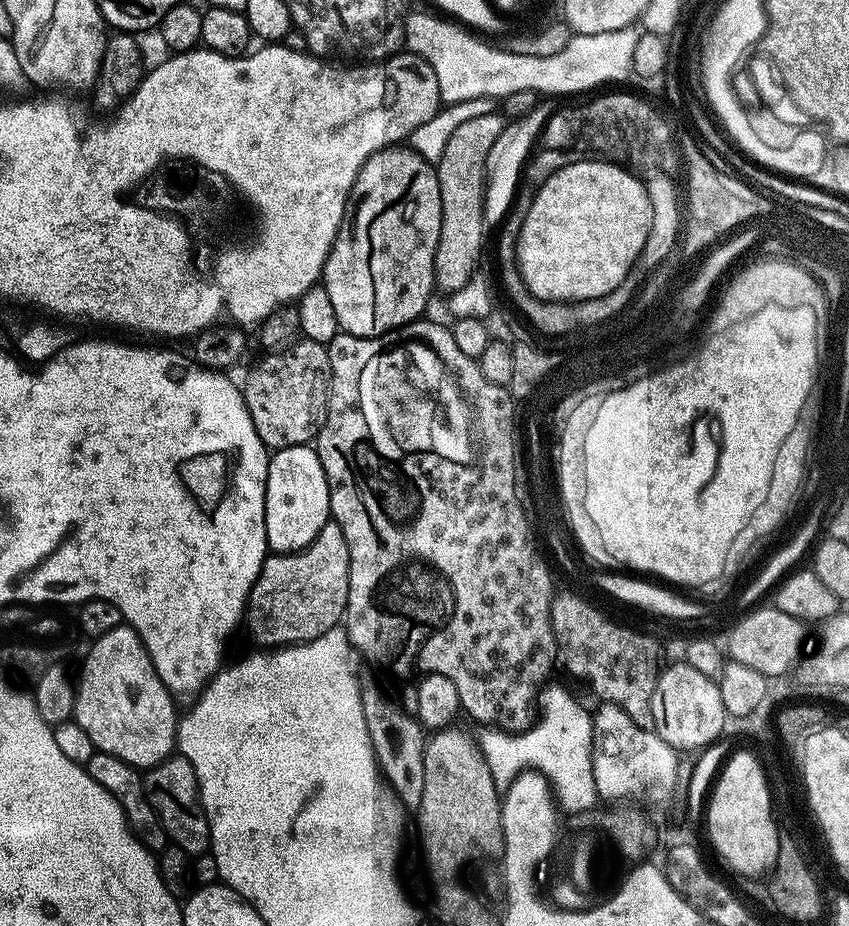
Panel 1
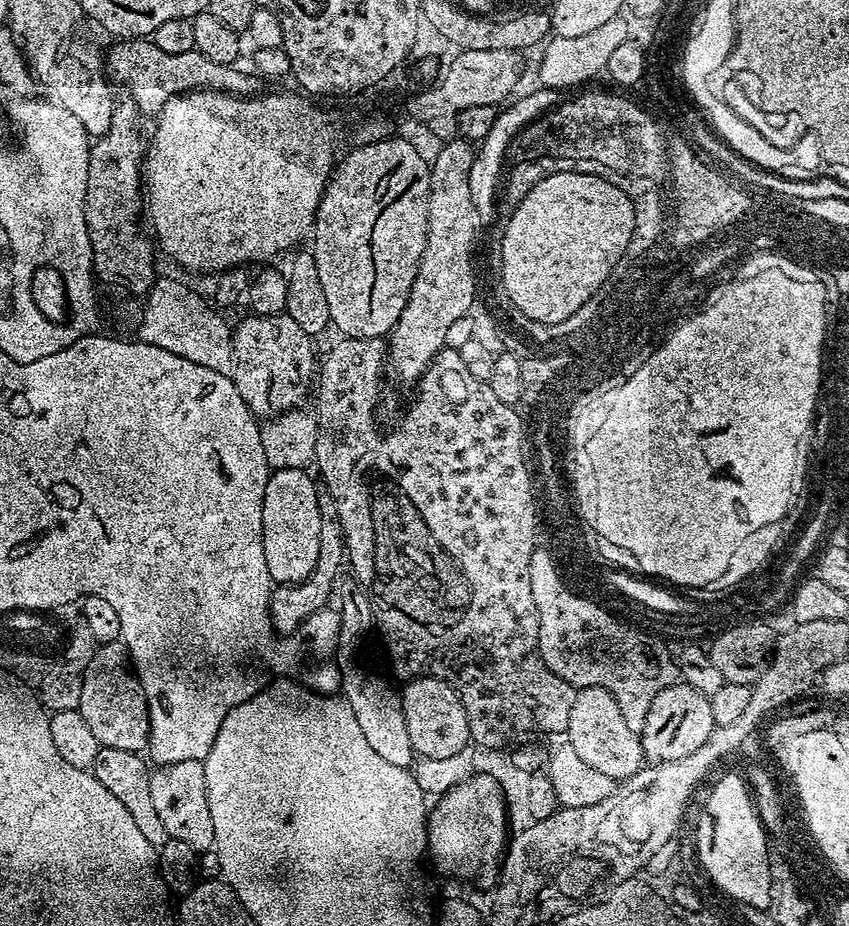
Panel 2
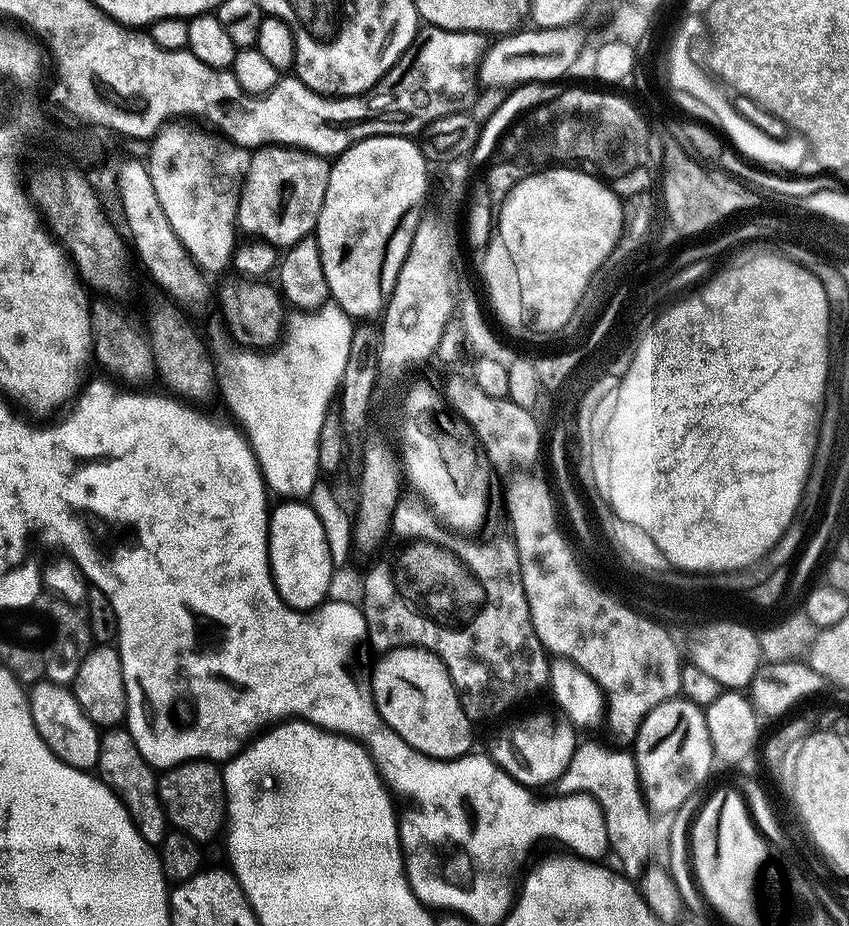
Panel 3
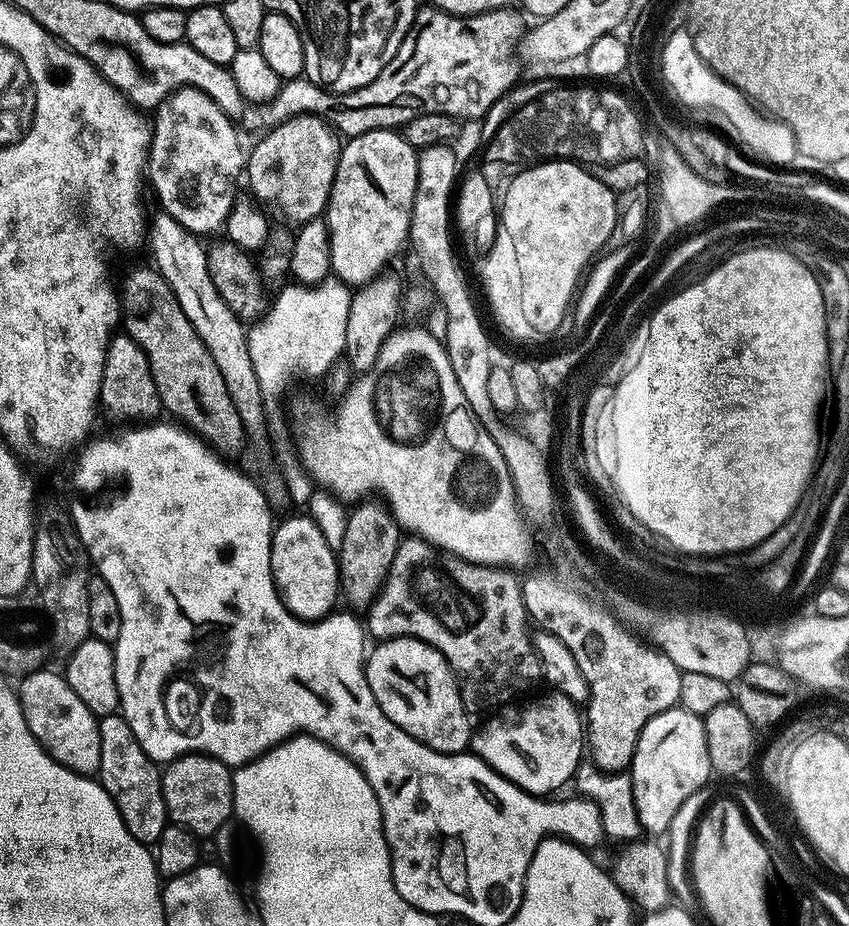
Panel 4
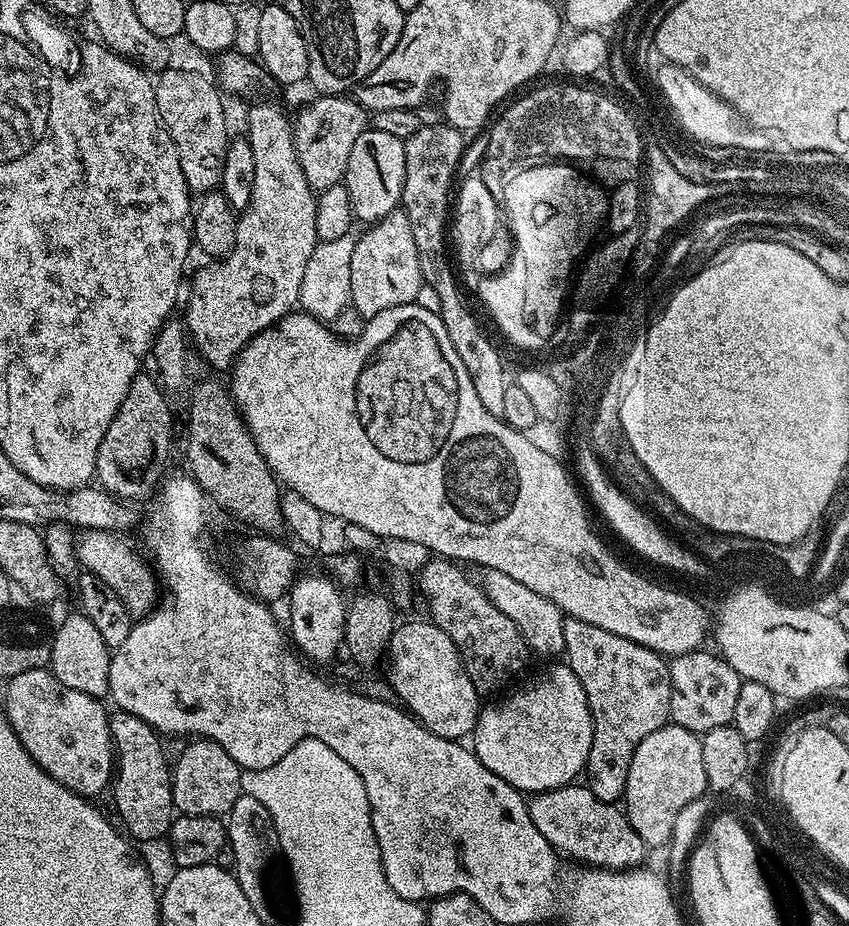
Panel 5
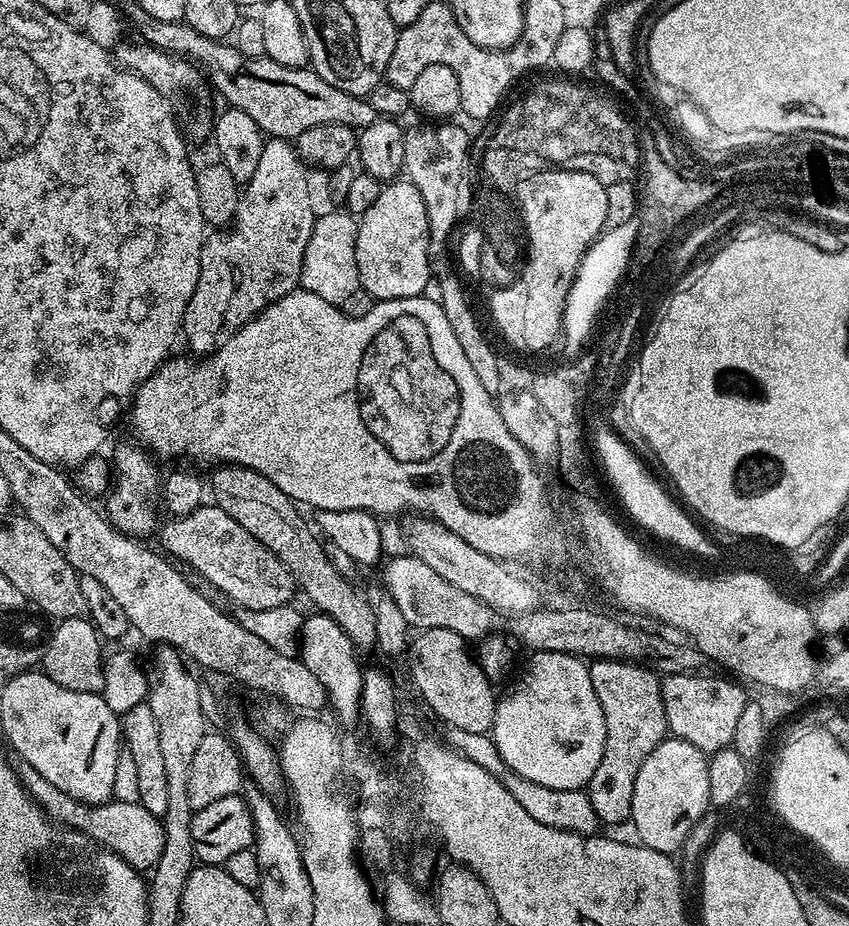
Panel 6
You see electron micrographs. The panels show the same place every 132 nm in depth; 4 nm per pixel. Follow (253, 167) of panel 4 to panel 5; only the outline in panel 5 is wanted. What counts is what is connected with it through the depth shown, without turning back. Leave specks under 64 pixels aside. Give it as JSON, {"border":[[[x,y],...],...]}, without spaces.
{"border":[[[322,94],[302,109],[293,119],[295,150],[308,183],[318,192],[341,183],[349,164],[349,156],[364,131],[364,108],[353,97],[342,94]]]}

